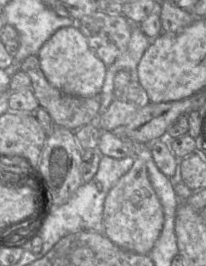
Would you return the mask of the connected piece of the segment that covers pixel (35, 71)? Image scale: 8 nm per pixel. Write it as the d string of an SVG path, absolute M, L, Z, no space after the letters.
M38 55L25 58L20 69L30 77L31 88L40 107L49 113L55 126L76 131L86 124L94 123L98 118L100 93L86 98L61 92L46 79Z

